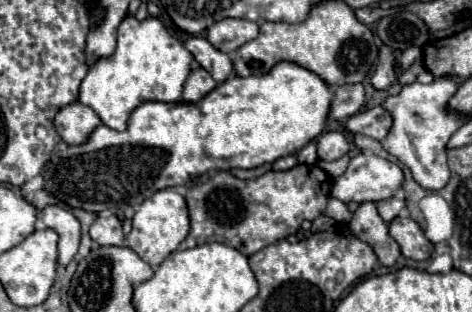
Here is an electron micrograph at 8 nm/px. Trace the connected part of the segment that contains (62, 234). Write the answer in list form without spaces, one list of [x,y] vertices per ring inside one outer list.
[[[58,205],[46,207],[42,211],[42,219],[44,219],[46,227],[50,227],[58,233],[58,237],[60,237],[58,239],[58,265],[66,267],[78,251],[80,223],[70,211],[66,211]]]

